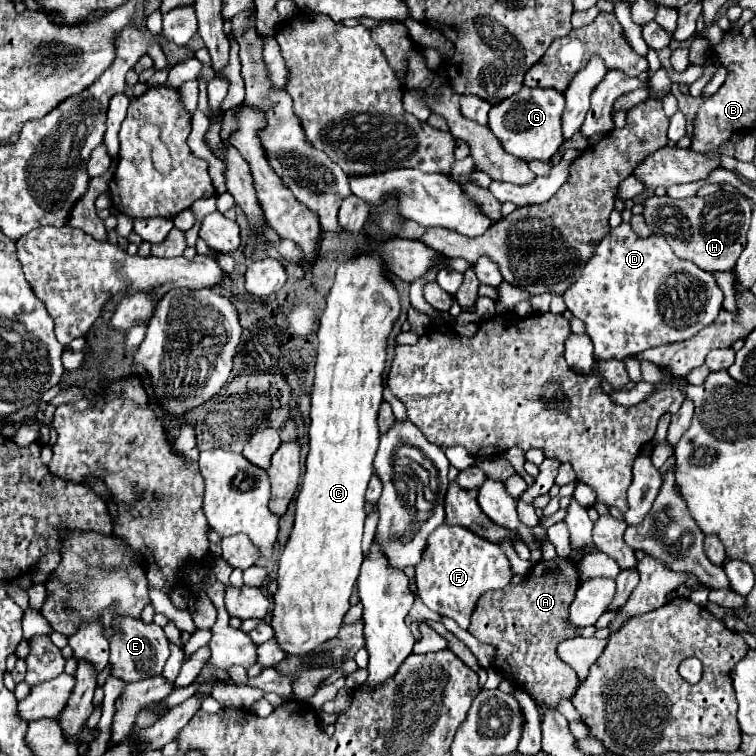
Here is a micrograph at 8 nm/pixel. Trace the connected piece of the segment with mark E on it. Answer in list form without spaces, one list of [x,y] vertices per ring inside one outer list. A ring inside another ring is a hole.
[[[113,616],[111,630],[115,632],[109,638],[111,644],[111,674],[117,678],[123,678],[125,682],[139,682],[143,678],[155,676],[163,672],[163,666],[169,658],[169,642],[163,632],[163,628],[151,624],[145,624],[141,618],[131,618],[131,616]]]

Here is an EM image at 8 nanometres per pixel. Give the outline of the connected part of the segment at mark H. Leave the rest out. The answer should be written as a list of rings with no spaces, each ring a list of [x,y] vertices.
[[[713,194],[707,198],[691,196],[685,200],[673,200],[665,196],[649,196],[643,200],[643,216],[655,236],[663,236],[671,250],[699,268],[731,270],[743,252],[745,234],[751,220],[751,202],[743,194]]]

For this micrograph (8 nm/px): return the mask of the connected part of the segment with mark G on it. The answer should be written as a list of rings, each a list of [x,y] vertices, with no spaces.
[[[523,86],[511,98],[497,102],[489,112],[489,128],[503,144],[503,150],[525,160],[549,160],[557,148],[563,144],[561,134],[561,114],[565,108],[565,98],[561,92],[551,88],[527,88]]]

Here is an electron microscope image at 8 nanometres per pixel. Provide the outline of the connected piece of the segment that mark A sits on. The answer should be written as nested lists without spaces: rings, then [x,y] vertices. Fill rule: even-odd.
[[[541,560],[527,572],[521,584],[483,594],[471,616],[469,632],[495,650],[491,668],[509,678],[515,688],[529,692],[537,702],[539,716],[545,710],[555,710],[561,700],[571,698],[579,688],[577,672],[557,654],[559,642],[579,636],[579,626],[569,622],[569,606],[575,600],[577,588],[579,570],[573,560]]]

